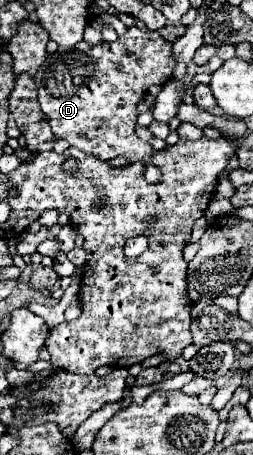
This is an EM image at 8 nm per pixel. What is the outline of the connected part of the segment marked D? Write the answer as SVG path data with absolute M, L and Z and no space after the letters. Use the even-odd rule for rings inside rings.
M128 27L126 33L120 35L114 43L104 43L104 41L102 41L102 43L98 43L98 45L90 45L90 43L86 43L86 41L80 41L80 43L74 45L72 49L58 47L58 51L52 53L52 55L48 55L46 61L40 65L40 69L36 71L34 83L36 83L36 89L38 89L40 107L42 107L44 115L46 115L46 119L48 119L48 123L50 123L52 133L54 133L56 139L66 139L72 147L82 149L82 151L88 151L88 153L92 153L92 155L96 155L96 157L100 157L100 159L114 159L114 157L118 157L118 155L124 155L124 157L128 157L130 161L146 161L146 163L148 163L154 149L152 149L152 145L148 145L146 141L142 141L142 139L136 135L136 131L134 131L134 123L136 123L136 117L138 117L136 105L138 105L138 101L146 95L146 91L148 91L150 85L164 85L166 81L170 81L170 79L172 79L172 69L174 69L172 43L168 43L166 39L162 39L162 35L160 35L158 31L140 31L138 27Z

